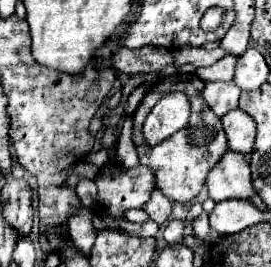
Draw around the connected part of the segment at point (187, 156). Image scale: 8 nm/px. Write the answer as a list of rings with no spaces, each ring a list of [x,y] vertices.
[[[168,77],[162,81],[162,91],[184,91],[190,97],[192,103],[192,117],[188,127],[180,129],[180,133],[168,137],[166,141],[162,141],[156,147],[148,147],[144,143],[142,137],[142,127],[138,127],[138,109],[134,113],[134,135],[132,141],[136,145],[140,163],[150,167],[156,175],[156,187],[172,201],[176,203],[188,203],[192,201],[200,189],[204,187],[206,175],[212,171],[212,167],[224,157],[224,153],[228,151],[228,141],[226,141],[226,133],[220,125],[220,117],[202,101],[202,89],[204,89],[204,81],[198,77],[188,77],[188,79],[180,79],[180,77]]]

